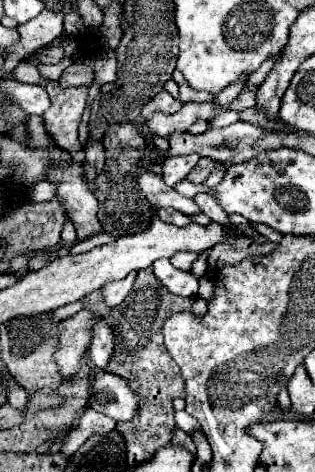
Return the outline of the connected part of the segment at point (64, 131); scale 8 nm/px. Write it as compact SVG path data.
M50 82L46 86L46 92L50 94L52 100L52 106L44 112L44 124L48 128L48 134L62 150L78 152L82 148L78 140L78 124L86 108L88 88L78 86L78 88L58 90L56 84Z

